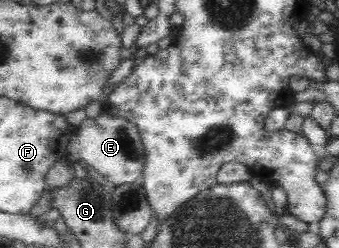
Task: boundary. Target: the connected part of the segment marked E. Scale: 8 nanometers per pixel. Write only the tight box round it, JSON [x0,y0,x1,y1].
[67,112,144,185]

